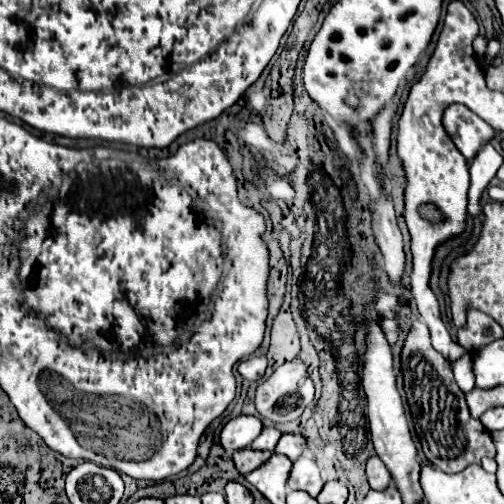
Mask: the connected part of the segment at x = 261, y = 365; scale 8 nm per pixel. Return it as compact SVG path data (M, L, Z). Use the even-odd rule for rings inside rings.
M250 357L250 359L246 359L246 361L240 363L238 371L248 381L260 381L264 377L266 365L268 365L266 357Z

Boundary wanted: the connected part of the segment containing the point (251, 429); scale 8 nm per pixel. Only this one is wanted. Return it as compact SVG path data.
M240 415L224 425L220 441L228 453L234 453L242 447L248 447L260 435L260 431L262 431L262 421L258 417Z

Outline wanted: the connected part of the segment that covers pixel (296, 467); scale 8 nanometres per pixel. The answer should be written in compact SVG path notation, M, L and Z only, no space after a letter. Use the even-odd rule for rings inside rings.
M306 455L298 457L294 461L294 465L292 465L288 487L290 489L302 489L302 491L310 493L312 497L316 497L324 487L324 481L322 481L322 475L320 475L320 467L316 465L316 461L306 457Z

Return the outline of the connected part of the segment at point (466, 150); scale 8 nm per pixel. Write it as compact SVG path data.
M450 105L446 109L444 127L460 153L470 161L486 143L490 143L498 135L496 129L492 129L486 121L468 111L468 107L464 105Z

